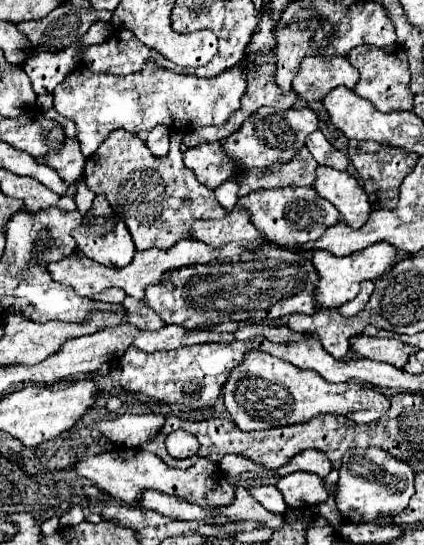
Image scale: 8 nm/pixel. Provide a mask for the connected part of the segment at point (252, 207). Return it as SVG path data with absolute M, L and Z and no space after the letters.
M279 188L279 190L257 190L249 196L241 198L237 202L239 206L247 208L251 212L253 226L271 242L277 246L283 246L287 250L299 248L299 244L317 240L331 224L337 224L341 220L339 210L317 196L313 188Z

